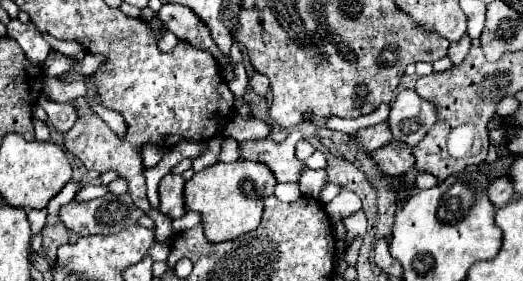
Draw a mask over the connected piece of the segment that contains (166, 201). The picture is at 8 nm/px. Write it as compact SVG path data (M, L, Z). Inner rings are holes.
M164 176L160 180L160 212L176 220L186 214L184 204L184 178L182 176Z

